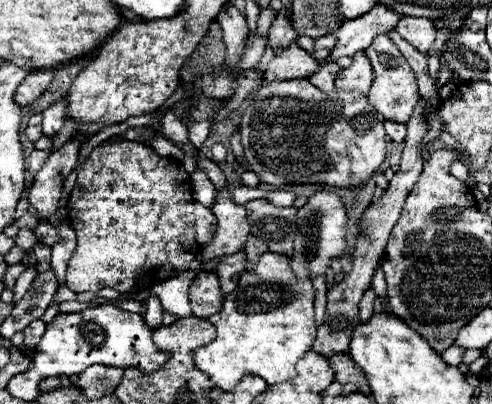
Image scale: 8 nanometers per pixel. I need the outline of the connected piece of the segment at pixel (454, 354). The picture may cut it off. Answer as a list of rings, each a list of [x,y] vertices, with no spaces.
[[[450,346],[442,356],[442,360],[450,366],[458,366],[462,362],[462,354],[464,354],[464,348],[456,348],[456,346]]]

